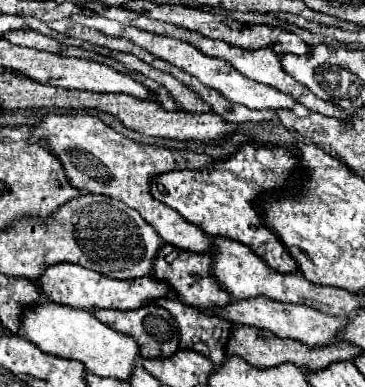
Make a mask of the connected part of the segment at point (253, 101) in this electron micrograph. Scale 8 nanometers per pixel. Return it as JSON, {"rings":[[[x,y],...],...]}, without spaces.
{"rings":[[[74,16],[74,20],[78,20],[80,24],[86,24],[86,28],[98,28],[100,32],[106,32],[110,36],[122,36],[126,40],[134,40],[134,44],[146,48],[148,52],[152,52],[154,56],[178,66],[180,70],[186,70],[190,72],[192,76],[196,76],[202,84],[218,90],[222,96],[226,96],[228,100],[236,102],[236,104],[242,104],[250,110],[278,110],[278,108],[286,108],[286,110],[292,110],[296,106],[296,100],[286,96],[284,92],[278,92],[276,88],[270,88],[266,84],[258,84],[246,76],[242,76],[234,66],[230,66],[226,60],[218,60],[218,58],[210,58],[202,52],[198,52],[198,48],[186,44],[184,40],[178,40],[178,38],[168,38],[168,36],[158,36],[154,32],[146,32],[146,30],[138,30],[138,28],[132,28],[132,26],[124,26],[116,20],[106,20],[102,16],[96,16],[96,18],[84,18],[84,16]]]}

